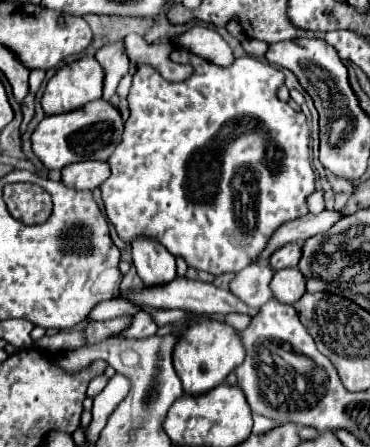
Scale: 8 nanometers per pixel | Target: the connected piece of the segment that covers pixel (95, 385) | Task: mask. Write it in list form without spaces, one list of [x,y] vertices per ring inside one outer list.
[[[97,376],[97,378],[93,378],[91,382],[89,382],[89,388],[87,388],[87,396],[89,398],[95,398],[103,388],[105,388],[105,384],[107,384],[107,376]]]

